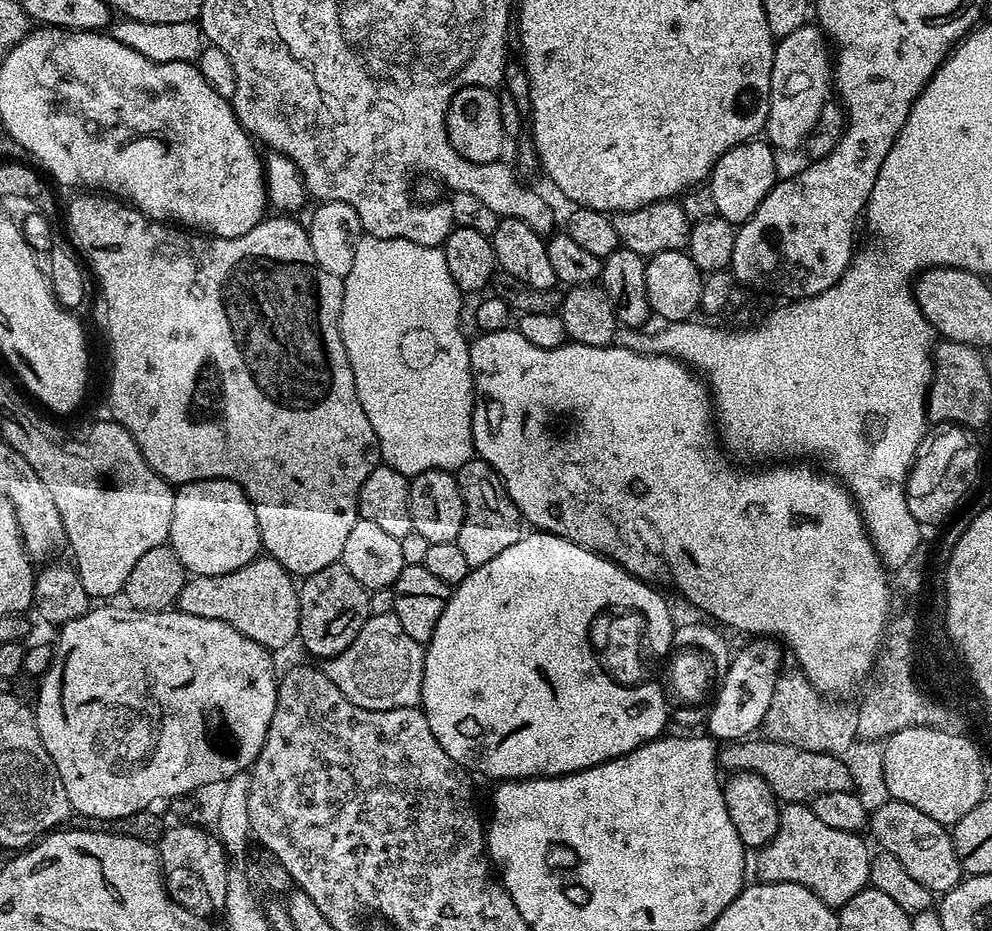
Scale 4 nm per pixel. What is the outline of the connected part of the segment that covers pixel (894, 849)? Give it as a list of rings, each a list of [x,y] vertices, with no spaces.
[[[889,798],[881,808],[873,811],[870,816],[870,832],[880,843],[883,851],[894,854],[914,882],[922,882],[926,890],[933,894],[950,891],[962,879],[960,859],[954,850],[951,831],[945,825],[934,822],[930,814],[922,814],[922,810],[914,810],[906,802],[898,802]]]

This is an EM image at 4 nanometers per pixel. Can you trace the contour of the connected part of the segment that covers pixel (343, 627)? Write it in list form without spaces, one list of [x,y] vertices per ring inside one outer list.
[[[337,562],[326,566],[326,570],[318,570],[318,574],[310,574],[299,581],[300,593],[300,634],[304,640],[304,648],[312,656],[331,658],[342,654],[354,638],[362,630],[370,615],[368,611],[369,589],[363,588],[346,570],[343,564]]]

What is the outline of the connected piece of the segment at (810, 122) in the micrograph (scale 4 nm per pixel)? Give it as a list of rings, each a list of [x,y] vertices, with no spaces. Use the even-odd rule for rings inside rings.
[[[800,25],[798,30],[781,37],[776,44],[771,67],[768,106],[764,115],[764,134],[775,149],[797,150],[818,120],[830,94],[832,60],[829,45],[819,27]]]

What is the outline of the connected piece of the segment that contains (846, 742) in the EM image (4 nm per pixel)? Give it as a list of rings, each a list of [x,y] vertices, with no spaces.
[[[799,670],[781,671],[776,677],[774,698],[770,698],[770,710],[762,732],[767,739],[777,740],[790,746],[798,746],[811,752],[825,752],[831,756],[843,757],[848,748],[857,743],[856,714],[857,709],[848,702],[837,702],[816,689]]]

